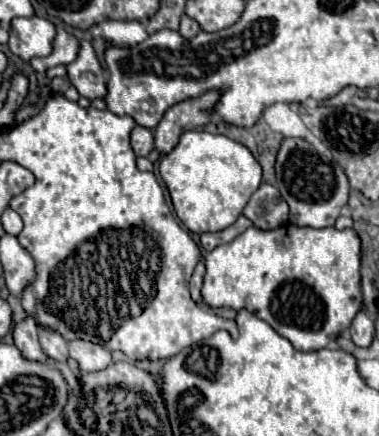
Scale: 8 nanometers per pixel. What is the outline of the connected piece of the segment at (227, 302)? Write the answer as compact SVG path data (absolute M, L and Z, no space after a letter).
M283 225L283 227L271 229L271 231L261 231L261 229L257 229L257 227L249 227L247 231L243 231L243 235L235 237L231 243L219 245L219 247L215 247L211 253L207 253L207 257L205 257L207 273L205 273L205 281L203 281L203 289L201 289L201 297L203 297L201 303L203 303L205 307L211 307L211 309L219 309L219 307L229 307L229 309L235 309L235 311L249 309L253 315L257 315L259 319L263 319L265 323L269 323L279 335L283 335L285 339L289 339L295 349L299 349L299 351L317 351L317 349L327 347L327 343L329 343L331 339L337 339L339 333L351 325L351 319L353 319L353 317L357 315L357 311L361 309L363 295L361 295L361 275L359 275L361 259L359 259L359 255L361 255L361 243L359 243L359 237L355 235L353 229L337 231L337 229L333 229L333 227L327 227L327 229L311 229L311 227Z

